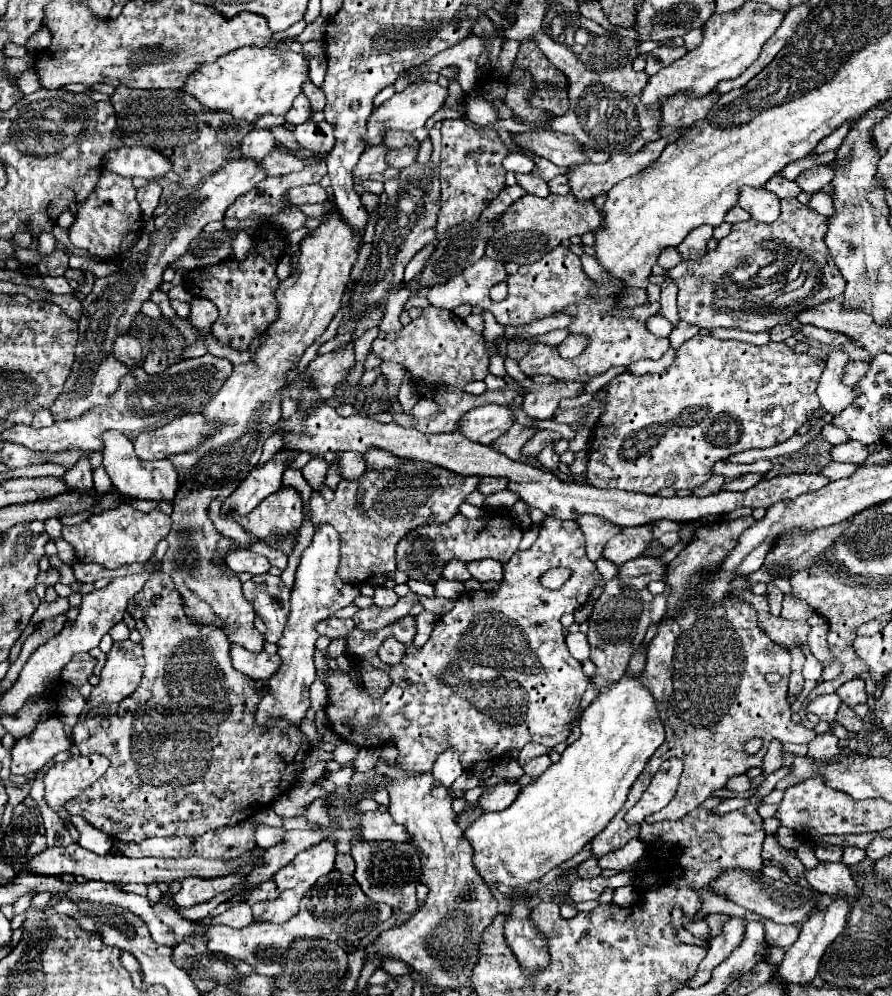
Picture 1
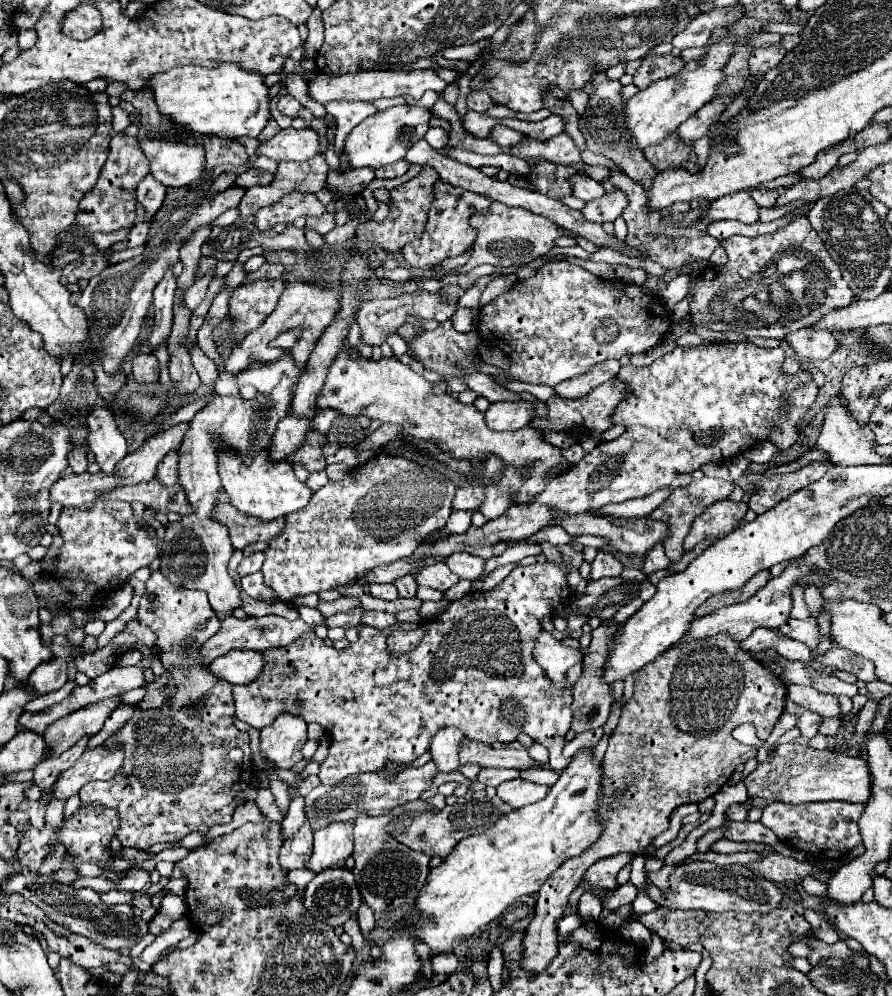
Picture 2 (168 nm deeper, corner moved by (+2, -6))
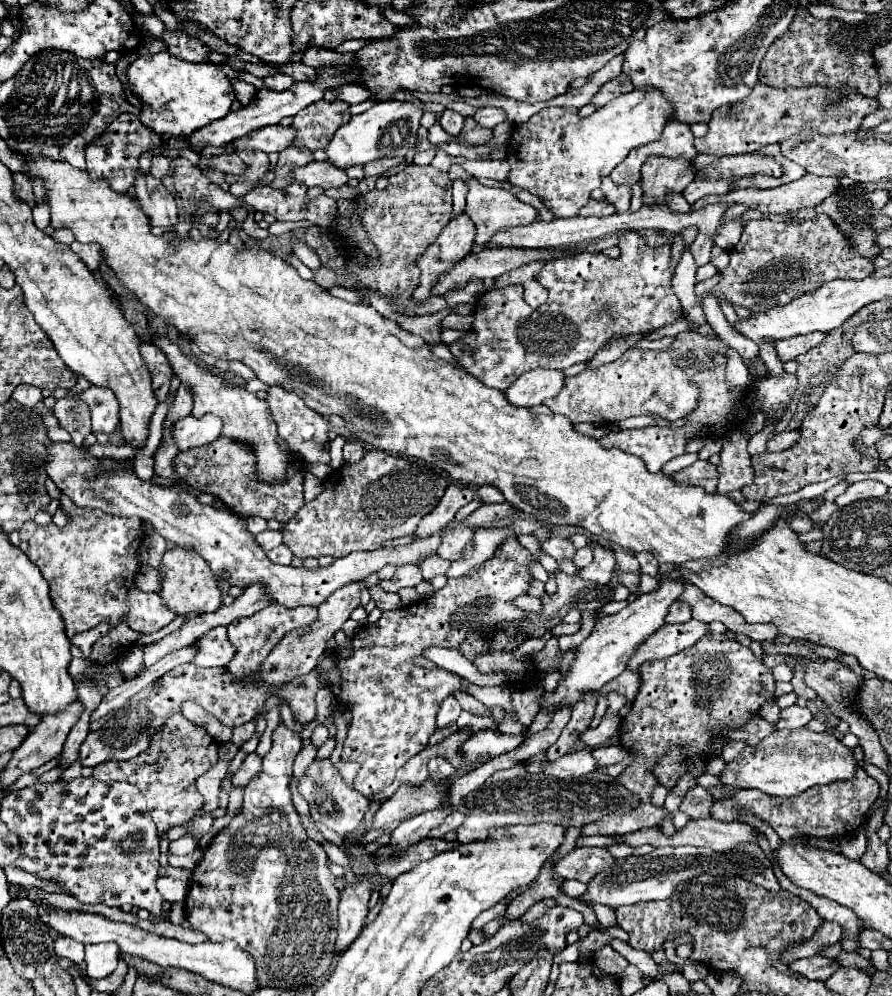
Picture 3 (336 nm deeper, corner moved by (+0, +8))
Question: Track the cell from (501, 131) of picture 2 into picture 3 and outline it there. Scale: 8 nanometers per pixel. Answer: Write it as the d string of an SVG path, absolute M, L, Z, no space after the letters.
M477 108L473 120L483 128L495 128L499 122L505 120L505 112L501 108Z

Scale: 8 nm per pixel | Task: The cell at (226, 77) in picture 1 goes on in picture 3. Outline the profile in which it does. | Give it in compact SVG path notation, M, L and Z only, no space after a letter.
M159 52L135 58L125 70L131 94L139 98L141 110L139 120L143 126L155 130L159 136L189 136L191 132L223 118L231 110L235 94L231 90L231 80L239 78L239 70L233 70L223 64L211 62L187 62L175 58L173 54Z

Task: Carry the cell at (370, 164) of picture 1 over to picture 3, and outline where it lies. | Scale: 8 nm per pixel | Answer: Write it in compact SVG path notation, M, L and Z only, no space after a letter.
M309 162L307 166L291 172L293 182L301 182L305 186L321 186L323 190L327 188L337 188L349 182L347 174L329 162Z

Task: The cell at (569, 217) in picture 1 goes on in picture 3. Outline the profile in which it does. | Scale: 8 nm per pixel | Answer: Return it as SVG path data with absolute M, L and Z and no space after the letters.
M469 178L467 180L467 186L469 186L469 194L467 194L467 206L465 206L465 214L473 220L475 224L475 242L477 244L487 244L489 238L501 230L501 228L511 228L511 226L525 226L525 224L531 224L537 220L539 212L521 202L519 198L515 198L511 192L507 190L501 190L501 188L485 188L481 186L475 178Z

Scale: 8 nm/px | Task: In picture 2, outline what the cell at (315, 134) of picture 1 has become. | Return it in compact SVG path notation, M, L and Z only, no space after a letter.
M283 128L279 134L275 134L271 140L263 142L259 148L259 154L273 158L273 160L309 160L321 152L319 136L313 132L313 128Z

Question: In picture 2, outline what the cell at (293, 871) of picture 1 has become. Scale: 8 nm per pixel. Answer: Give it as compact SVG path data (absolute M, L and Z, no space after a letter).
M353 822L345 824L333 824L329 828L323 828L315 832L315 848L305 864L305 870L311 870L315 874L341 864L345 858L349 858L353 852Z

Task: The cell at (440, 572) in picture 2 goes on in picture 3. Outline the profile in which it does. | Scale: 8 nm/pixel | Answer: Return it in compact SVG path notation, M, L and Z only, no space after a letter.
M437 556L425 558L425 560L421 562L423 580L431 580L431 578L435 578L435 576L439 576L439 574L445 574L449 566L451 566L449 560L441 560L441 558L437 558Z

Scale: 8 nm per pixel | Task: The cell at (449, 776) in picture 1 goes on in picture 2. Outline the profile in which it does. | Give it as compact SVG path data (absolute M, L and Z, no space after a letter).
M443 728L435 734L429 752L431 752L433 762L437 764L439 772L447 774L447 772L455 772L459 768L457 752L461 750L461 740L463 740L463 734L457 728Z

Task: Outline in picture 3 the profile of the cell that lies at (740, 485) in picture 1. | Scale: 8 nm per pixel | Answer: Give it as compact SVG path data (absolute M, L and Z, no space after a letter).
M697 460L695 464L679 470L675 476L673 476L679 484L695 484L695 486L703 486L707 492L715 494L715 486L717 486L717 480L719 480L719 474L717 474L717 466L713 466L711 462L705 462L705 460Z

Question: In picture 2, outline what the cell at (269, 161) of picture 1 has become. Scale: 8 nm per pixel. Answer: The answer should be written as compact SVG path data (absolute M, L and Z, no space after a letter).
M247 168L237 176L237 184L241 188L251 188L251 186L265 186L273 182L273 174L261 168Z

